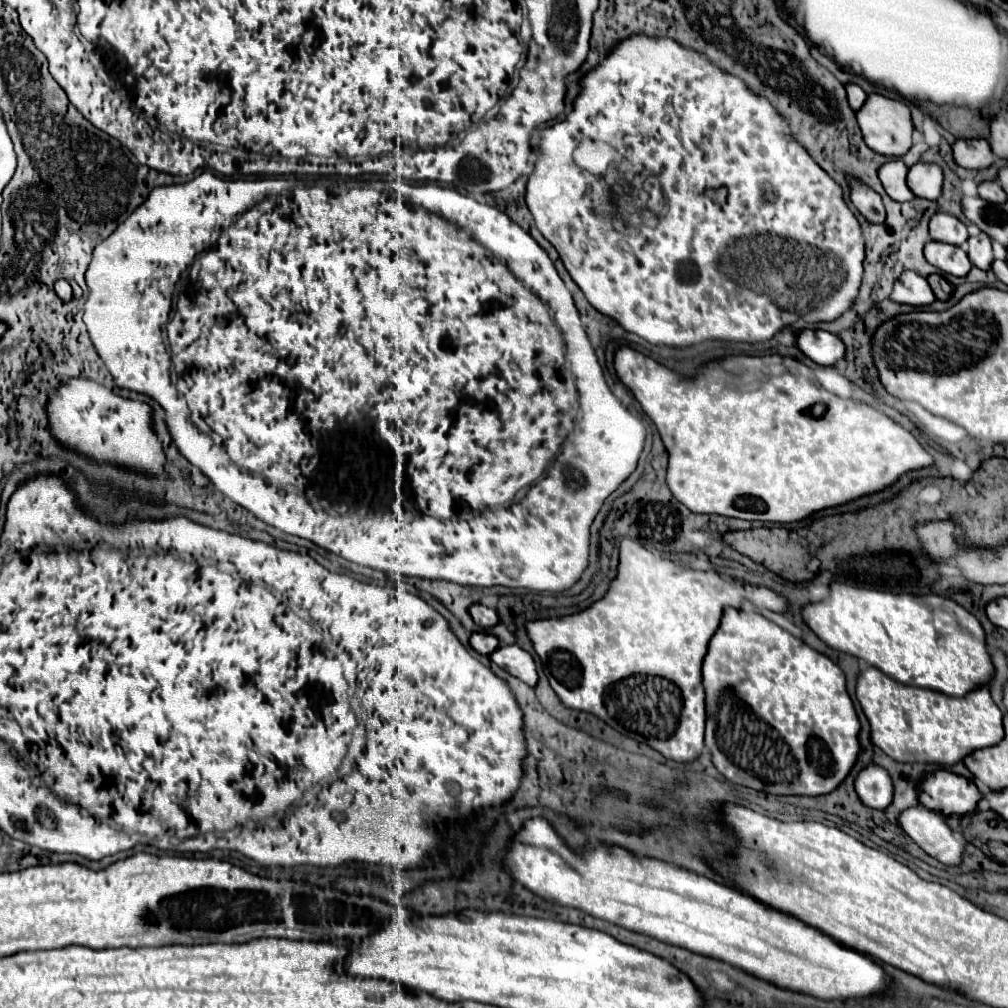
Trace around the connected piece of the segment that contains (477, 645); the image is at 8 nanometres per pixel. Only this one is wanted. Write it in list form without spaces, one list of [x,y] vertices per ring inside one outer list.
[[[475,632],[475,634],[471,634],[469,642],[471,642],[473,650],[477,650],[479,654],[485,654],[485,656],[489,656],[499,646],[499,640],[493,634],[487,634],[487,632]]]

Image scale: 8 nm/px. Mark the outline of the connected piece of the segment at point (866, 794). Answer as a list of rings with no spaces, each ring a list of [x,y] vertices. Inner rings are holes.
[[[873,762],[855,776],[855,792],[865,806],[877,810],[885,810],[893,800],[893,784],[889,774]]]

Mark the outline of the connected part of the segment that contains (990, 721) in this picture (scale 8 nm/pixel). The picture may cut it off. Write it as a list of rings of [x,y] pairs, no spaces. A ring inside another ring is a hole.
[[[865,668],[857,678],[855,696],[871,724],[871,742],[897,762],[957,764],[969,752],[995,746],[1003,738],[1003,714],[985,686],[963,698],[953,698],[935,690],[899,684],[877,668]]]

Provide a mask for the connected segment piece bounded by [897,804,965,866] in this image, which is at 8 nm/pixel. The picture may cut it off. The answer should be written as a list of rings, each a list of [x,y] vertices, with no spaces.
[[[917,804],[913,806],[913,810],[899,814],[897,822],[905,830],[905,834],[909,834],[913,842],[921,846],[929,856],[949,866],[961,862],[965,842],[955,840],[951,828],[933,810],[925,810],[925,806]]]

